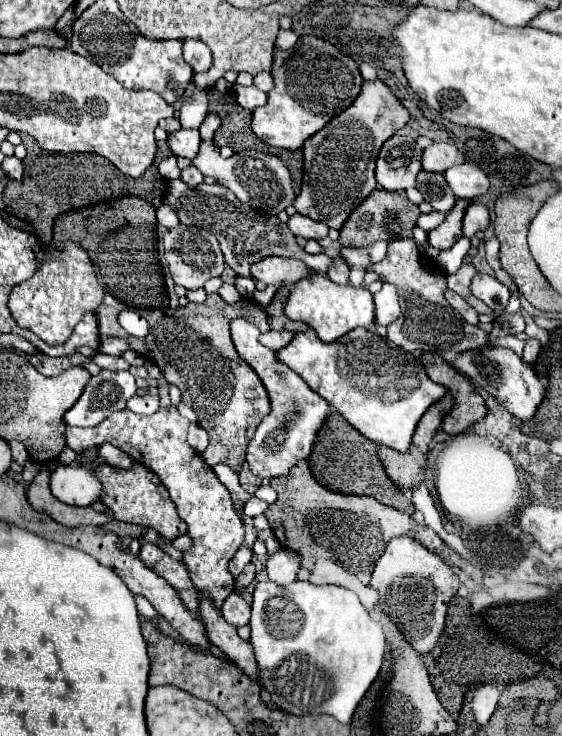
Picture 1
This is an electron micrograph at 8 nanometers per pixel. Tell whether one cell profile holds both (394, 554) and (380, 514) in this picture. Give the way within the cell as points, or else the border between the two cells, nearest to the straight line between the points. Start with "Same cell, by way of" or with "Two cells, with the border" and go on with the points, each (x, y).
Two cells, with the border (372, 574), (375, 563), (380, 559), (381, 553), (386, 549), (388, 542), (392, 538), (401, 535), (414, 538), (422, 546), (437, 554), (448, 566)

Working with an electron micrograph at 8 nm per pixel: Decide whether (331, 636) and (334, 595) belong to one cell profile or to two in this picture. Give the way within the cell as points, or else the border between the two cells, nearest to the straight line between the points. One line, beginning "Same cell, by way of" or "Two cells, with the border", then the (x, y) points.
Same cell, by way of (337, 616)

